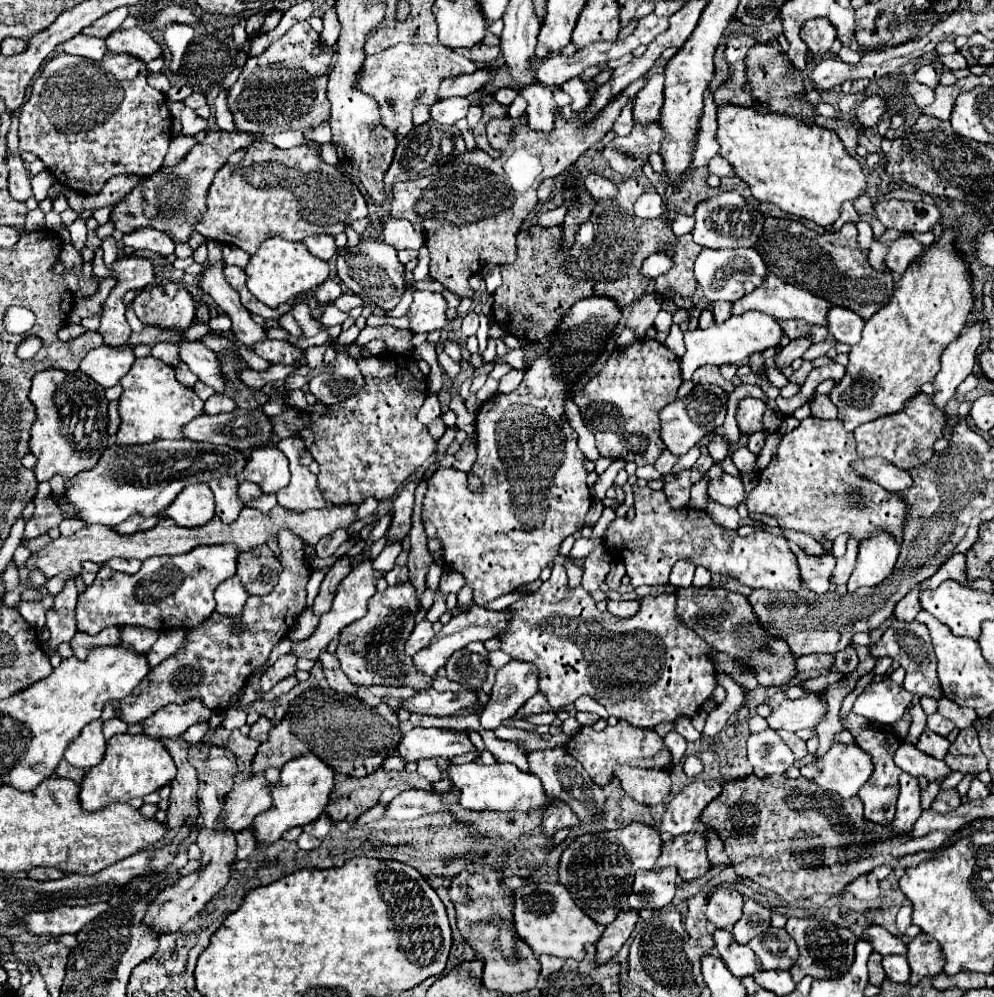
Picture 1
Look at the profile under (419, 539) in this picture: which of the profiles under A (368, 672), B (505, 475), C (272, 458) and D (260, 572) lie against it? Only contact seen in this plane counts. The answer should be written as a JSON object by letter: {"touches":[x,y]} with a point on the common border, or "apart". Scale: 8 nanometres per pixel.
{"A":{"touches":[414,588]},"B":{"touches":[421,511]},"C":"apart","D":"apart"}

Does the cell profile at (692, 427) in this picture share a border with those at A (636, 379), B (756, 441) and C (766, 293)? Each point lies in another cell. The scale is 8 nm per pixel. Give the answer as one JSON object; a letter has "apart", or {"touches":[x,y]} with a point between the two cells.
{"A":{"touches":[659,422]},"B":"apart","C":"apart"}

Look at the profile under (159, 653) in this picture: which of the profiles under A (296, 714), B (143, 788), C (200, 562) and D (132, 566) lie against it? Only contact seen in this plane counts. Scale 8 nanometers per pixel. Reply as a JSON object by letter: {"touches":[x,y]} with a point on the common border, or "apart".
{"A":"apart","B":"apart","C":{"touches":[174,628]},"D":"apart"}

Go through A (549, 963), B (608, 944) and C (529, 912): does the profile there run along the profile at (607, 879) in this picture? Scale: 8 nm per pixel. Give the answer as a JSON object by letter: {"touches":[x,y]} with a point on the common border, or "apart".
{"A":"apart","B":{"touches":[615,918]},"C":{"touches":[579,906]}}

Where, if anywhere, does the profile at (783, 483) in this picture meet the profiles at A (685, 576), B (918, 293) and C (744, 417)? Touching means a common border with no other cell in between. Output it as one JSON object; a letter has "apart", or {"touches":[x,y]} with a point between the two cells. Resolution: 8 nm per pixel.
{"A":"apart","B":{"touches":[844,426]},"C":"apart"}

